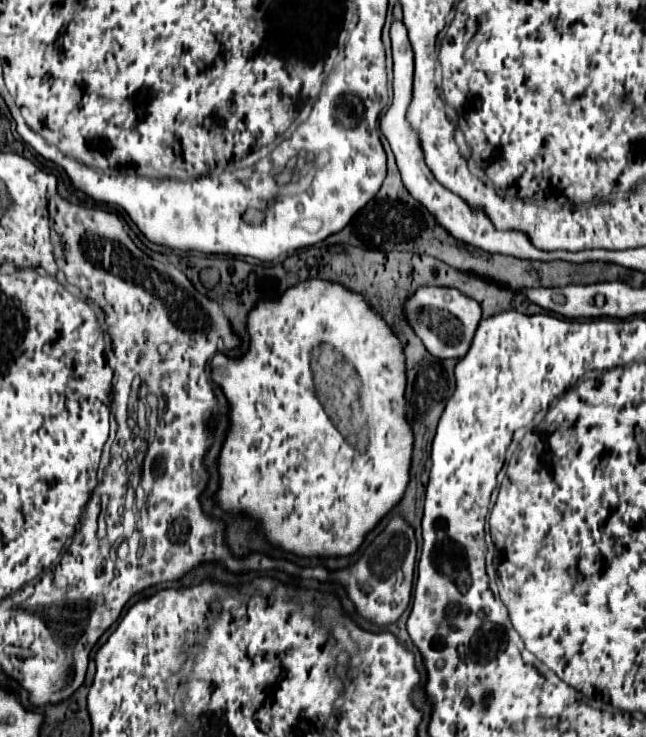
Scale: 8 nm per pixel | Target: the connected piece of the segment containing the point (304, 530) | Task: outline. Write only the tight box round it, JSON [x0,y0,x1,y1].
[211,280,413,556]

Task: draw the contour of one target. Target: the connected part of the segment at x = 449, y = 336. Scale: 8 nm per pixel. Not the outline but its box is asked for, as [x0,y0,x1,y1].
[403,286,481,358]

